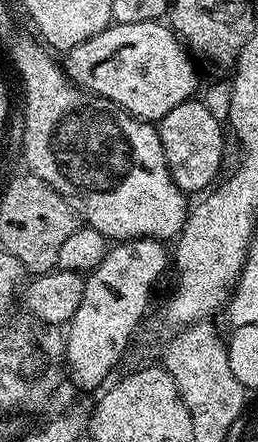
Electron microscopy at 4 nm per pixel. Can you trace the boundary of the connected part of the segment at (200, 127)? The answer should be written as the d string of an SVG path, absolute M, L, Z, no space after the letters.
M193 97L182 101L182 105L174 105L174 109L158 121L158 130L174 185L185 193L207 192L217 182L220 166L224 163L226 127L221 116L210 113L203 101Z

